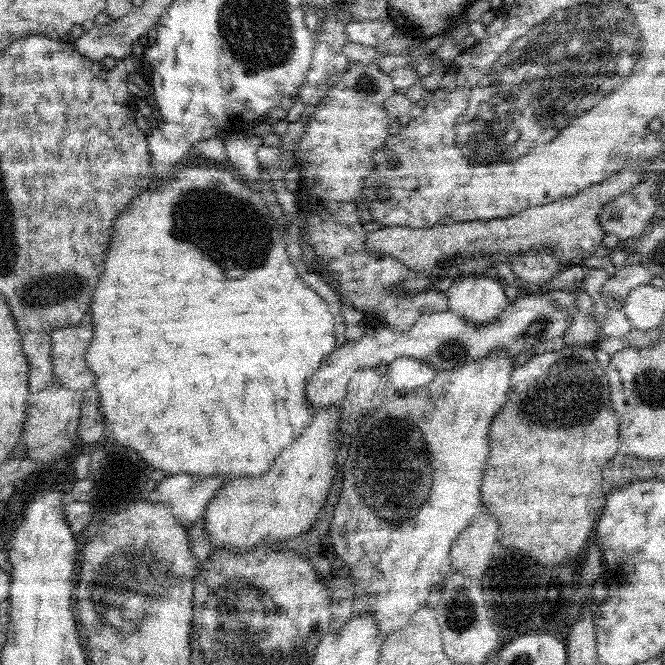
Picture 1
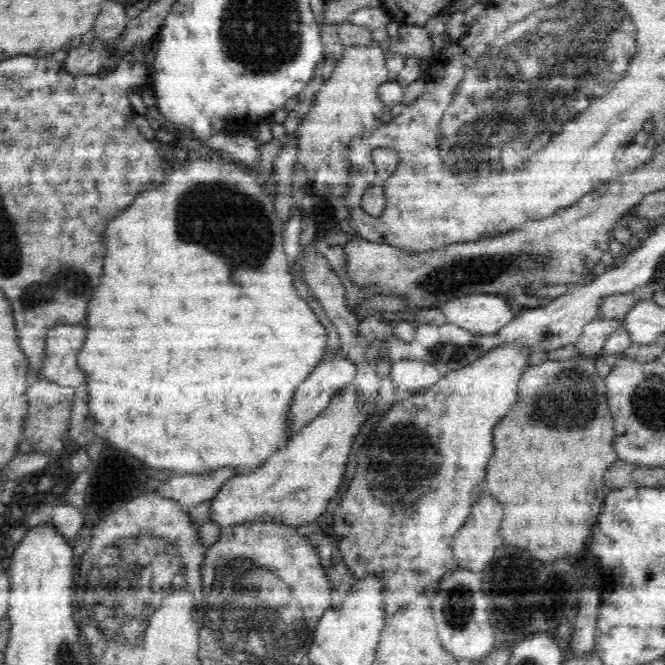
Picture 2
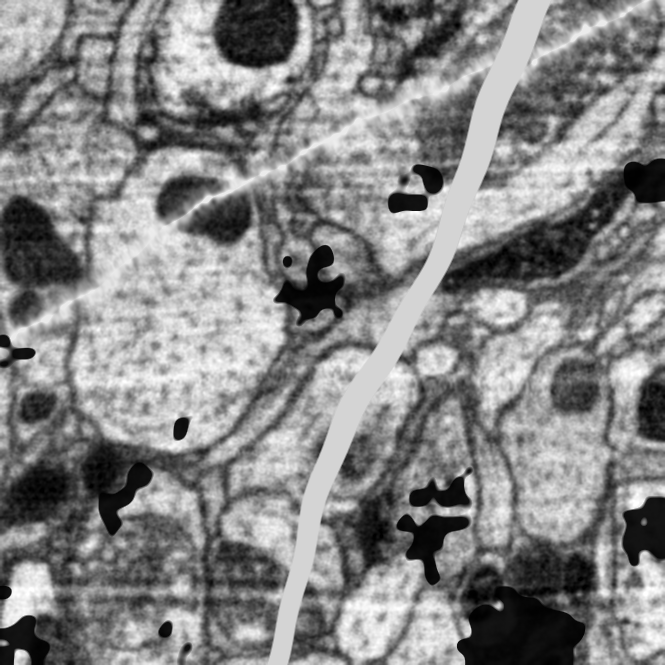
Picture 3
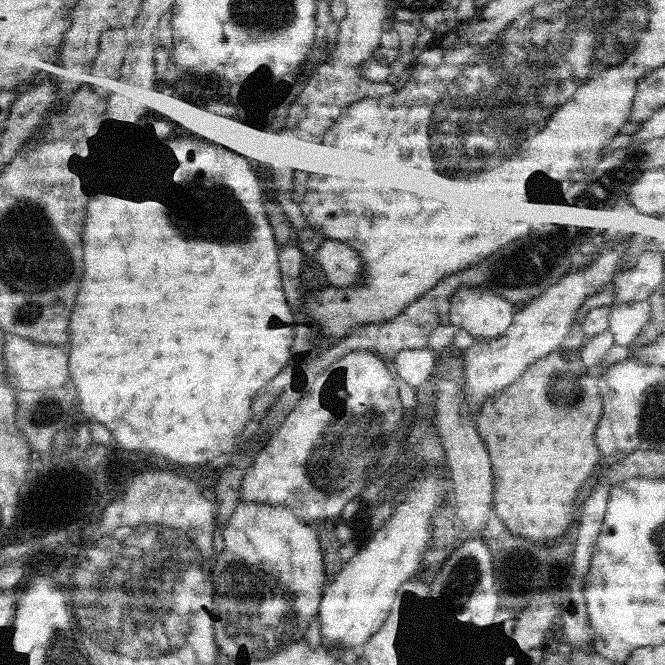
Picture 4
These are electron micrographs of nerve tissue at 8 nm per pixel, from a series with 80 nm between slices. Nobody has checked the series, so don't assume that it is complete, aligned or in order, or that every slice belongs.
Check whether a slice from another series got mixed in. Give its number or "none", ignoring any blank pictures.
none

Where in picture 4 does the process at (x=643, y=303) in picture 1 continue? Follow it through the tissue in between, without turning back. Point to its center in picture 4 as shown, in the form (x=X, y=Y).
(x=626, y=320)

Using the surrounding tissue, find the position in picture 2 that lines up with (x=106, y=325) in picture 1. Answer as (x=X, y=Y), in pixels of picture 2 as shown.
(x=107, y=326)

